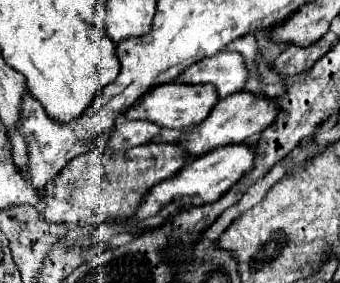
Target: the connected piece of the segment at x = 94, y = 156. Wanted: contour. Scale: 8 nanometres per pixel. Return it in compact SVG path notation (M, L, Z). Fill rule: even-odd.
M120 119L108 133L100 137L100 145L108 149L92 147L86 155L72 159L58 173L58 183L54 181L54 187L52 183L46 187L46 207L42 211L42 219L48 219L50 223L84 227L130 217L142 203L144 195L156 183L162 183L178 173L180 167L184 167L184 163L188 161L184 149L176 143L150 143L158 135L158 131L160 127L148 121Z

